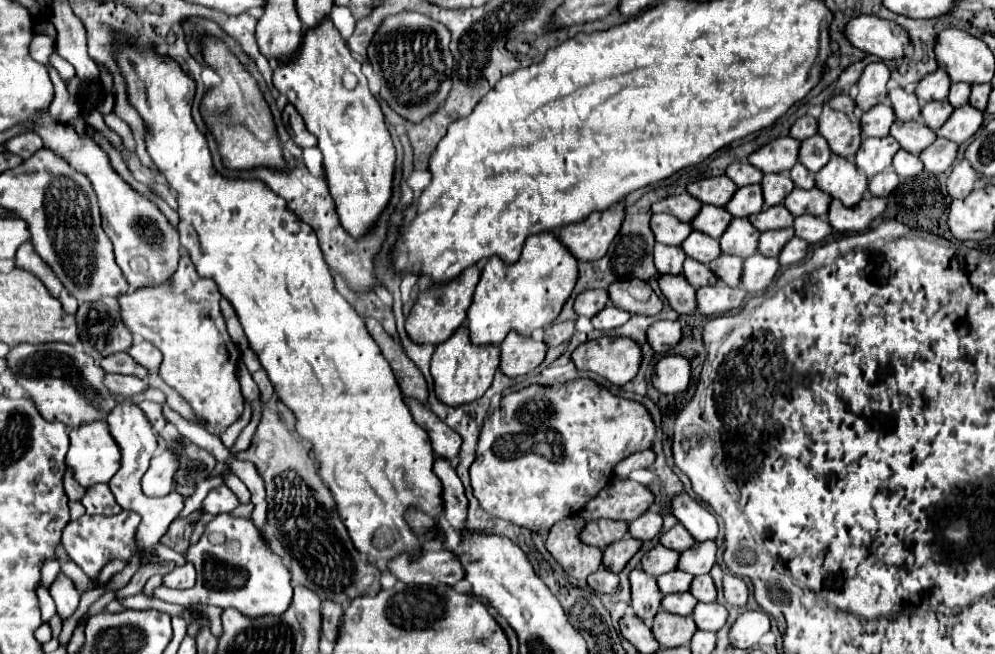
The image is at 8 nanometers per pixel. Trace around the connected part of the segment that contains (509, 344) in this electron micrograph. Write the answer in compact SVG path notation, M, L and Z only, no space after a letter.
M507 334L501 348L501 364L499 370L507 378L525 376L531 370L535 370L547 352L547 346L543 342L535 342L533 338L523 338L519 334Z

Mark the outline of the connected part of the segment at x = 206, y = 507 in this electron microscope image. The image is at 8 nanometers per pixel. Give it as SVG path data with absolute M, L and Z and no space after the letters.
M220 485L209 490L209 494L203 500L201 512L203 514L221 514L221 512L231 512L237 506L239 506L237 496L226 485Z

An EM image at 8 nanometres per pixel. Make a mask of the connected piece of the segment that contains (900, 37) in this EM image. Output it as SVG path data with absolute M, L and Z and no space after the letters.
M857 16L849 20L845 38L857 50L875 54L881 60L903 58L903 48L909 44L909 36L899 24L877 16Z

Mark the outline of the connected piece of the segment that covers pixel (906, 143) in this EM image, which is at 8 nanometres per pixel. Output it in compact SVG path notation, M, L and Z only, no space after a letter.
M895 122L891 126L891 136L899 142L899 146L911 154L921 154L937 136L923 122Z

